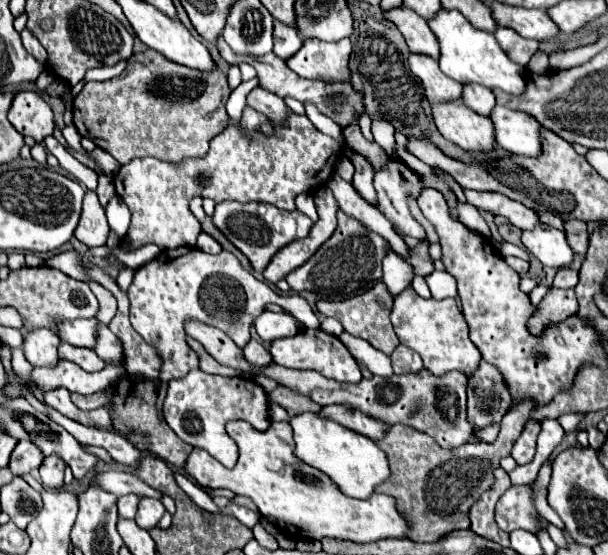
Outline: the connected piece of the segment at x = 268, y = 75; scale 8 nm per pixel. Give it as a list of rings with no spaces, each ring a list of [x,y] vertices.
[[[220,37],[218,39],[218,51],[220,55],[230,63],[230,65],[240,65],[240,63],[248,63],[256,69],[258,73],[258,87],[280,95],[280,97],[290,97],[296,101],[312,101],[320,113],[328,115],[332,121],[336,121],[340,127],[348,127],[354,121],[360,119],[362,111],[364,111],[364,93],[356,91],[356,87],[350,81],[336,81],[336,83],[324,83],[324,81],[312,81],[312,79],[304,79],[296,73],[292,73],[292,69],[288,69],[288,65],[276,57],[274,53],[262,55],[262,57],[252,57],[252,55],[236,55],[230,51],[230,47],[226,45],[226,41]]]

